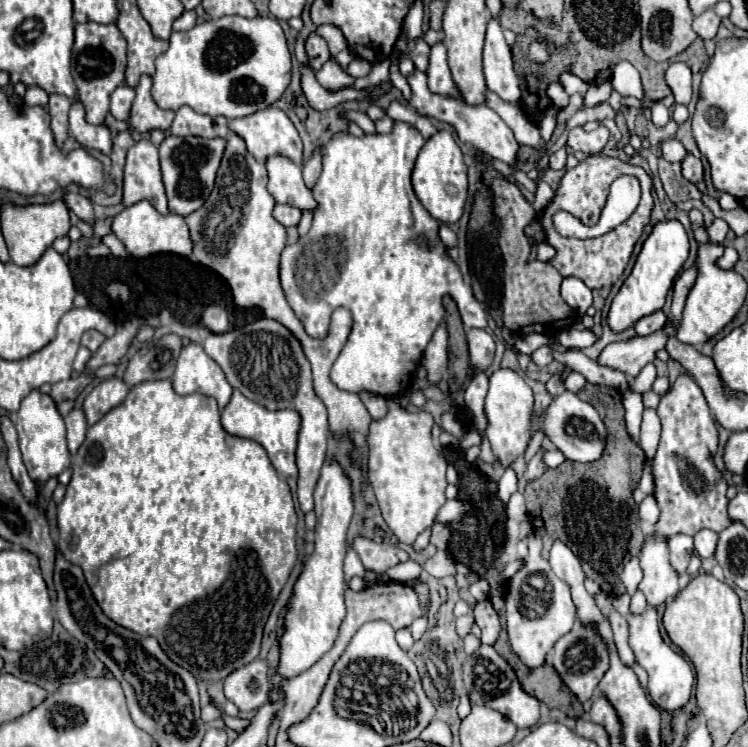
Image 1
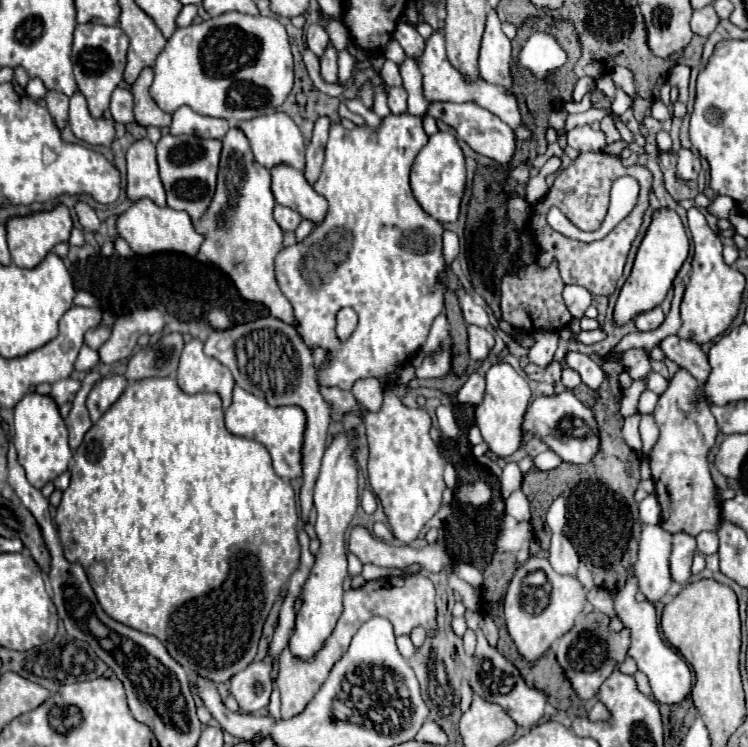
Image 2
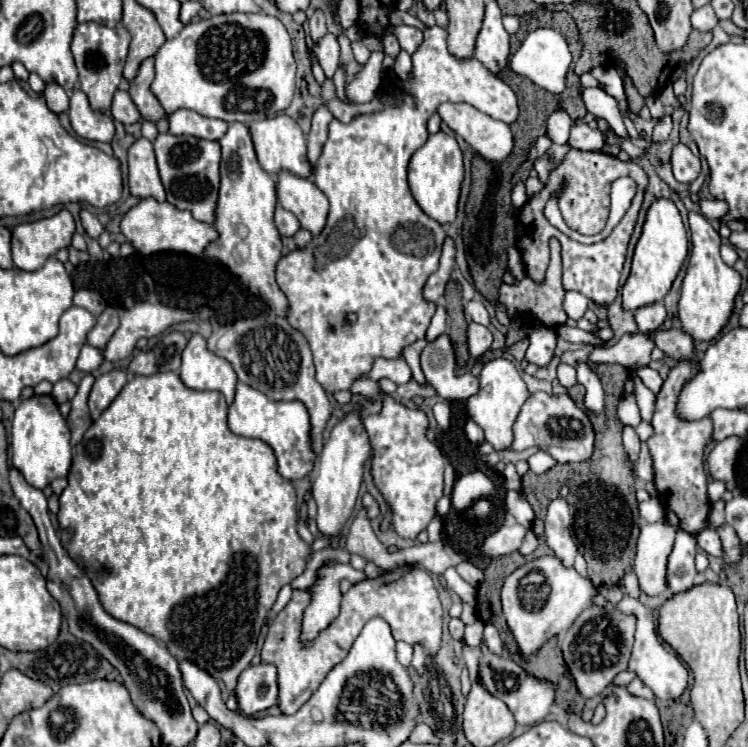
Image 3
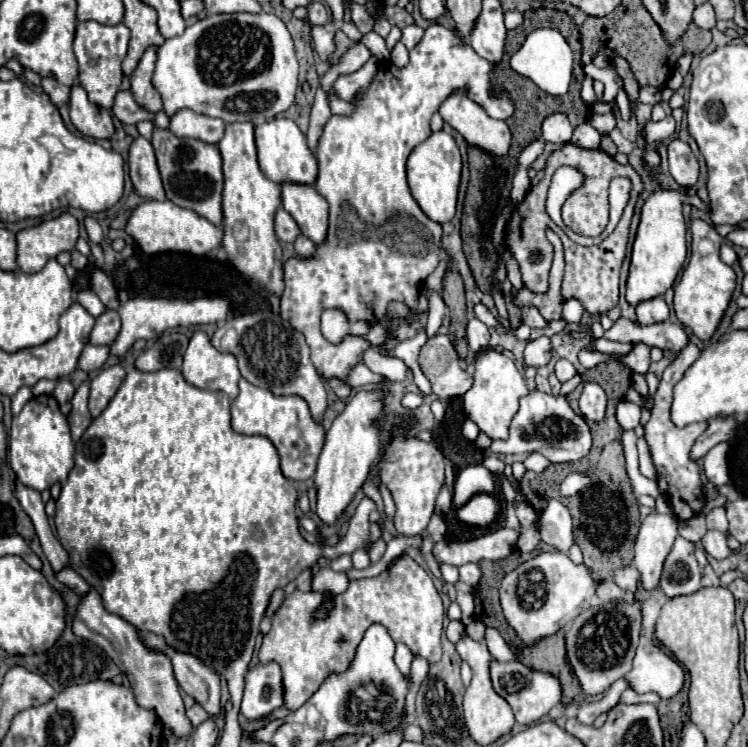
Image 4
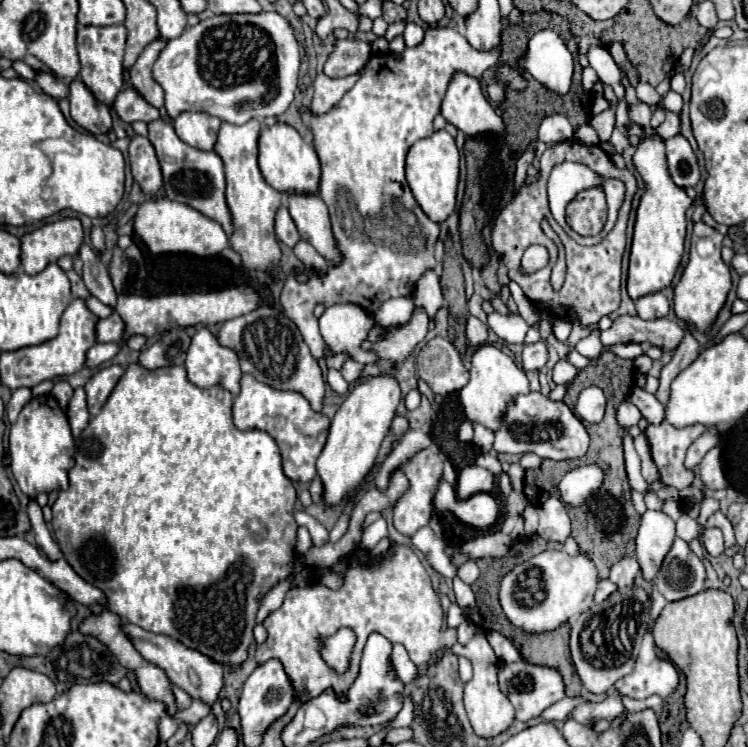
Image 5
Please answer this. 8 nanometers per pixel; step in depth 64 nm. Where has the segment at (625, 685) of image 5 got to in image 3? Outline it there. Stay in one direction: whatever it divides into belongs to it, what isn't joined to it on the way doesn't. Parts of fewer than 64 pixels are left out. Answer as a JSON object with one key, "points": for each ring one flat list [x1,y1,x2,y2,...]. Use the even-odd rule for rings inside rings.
{"points":[[624,596,624,600,618,604,618,608,622,612,632,612,638,618,636,642,634,642,634,650,632,650,632,658,630,658,630,670,642,680,644,686,648,686,656,694,656,698,676,700,688,686,688,670,684,668,684,664,680,662,680,658,676,656,674,650,668,650,668,648,662,646,662,642,656,634,656,626,646,616,646,610,644,610,644,606,640,606,638,600,632,600,630,596]]}

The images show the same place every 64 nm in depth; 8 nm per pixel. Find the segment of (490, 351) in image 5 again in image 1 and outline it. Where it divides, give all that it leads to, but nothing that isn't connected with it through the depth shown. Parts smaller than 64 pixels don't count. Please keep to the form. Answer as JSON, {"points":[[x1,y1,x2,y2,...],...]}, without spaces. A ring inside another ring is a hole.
{"points":[[498,368,490,374,490,390,484,404,486,414,486,430,484,438,492,444,492,452,498,456,502,466,510,466,520,454,524,454,530,442,530,422,534,414,534,398,530,386,524,382,520,374,510,368]]}

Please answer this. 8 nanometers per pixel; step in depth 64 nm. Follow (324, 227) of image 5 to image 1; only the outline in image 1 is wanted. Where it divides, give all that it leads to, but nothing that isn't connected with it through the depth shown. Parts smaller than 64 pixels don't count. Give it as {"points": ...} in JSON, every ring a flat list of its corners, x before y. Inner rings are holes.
{"points":[[272,156,266,162,268,168,268,192,278,204,296,206,298,210,316,210,318,202,312,196,312,190,302,180,302,168,292,164,284,156]]}

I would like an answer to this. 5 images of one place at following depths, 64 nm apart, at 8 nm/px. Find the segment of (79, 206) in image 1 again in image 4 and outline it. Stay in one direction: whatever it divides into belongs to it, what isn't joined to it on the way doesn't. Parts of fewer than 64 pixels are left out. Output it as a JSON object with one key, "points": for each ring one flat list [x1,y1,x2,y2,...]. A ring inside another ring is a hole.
{"points":[[86,218,86,230,88,230,88,236,90,236,90,240,94,242,94,244,100,244,102,242,102,228,100,228,100,224,94,220,94,218]]}

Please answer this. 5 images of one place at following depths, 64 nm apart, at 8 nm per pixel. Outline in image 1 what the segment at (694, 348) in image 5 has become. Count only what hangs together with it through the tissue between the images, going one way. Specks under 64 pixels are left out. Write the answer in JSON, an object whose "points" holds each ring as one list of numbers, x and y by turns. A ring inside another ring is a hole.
{"points":[[680,374,670,390,660,398,656,414,662,422,662,438,652,460,652,474,656,482,654,498,662,514,654,524,654,532,666,538,672,538,674,534,694,536,702,528,722,532,728,524,732,524,732,520,726,510,728,486,712,460,718,448,718,430,706,398,694,378]]}

